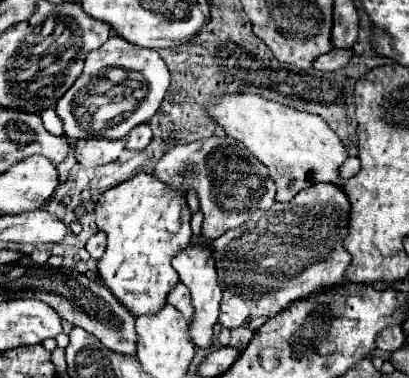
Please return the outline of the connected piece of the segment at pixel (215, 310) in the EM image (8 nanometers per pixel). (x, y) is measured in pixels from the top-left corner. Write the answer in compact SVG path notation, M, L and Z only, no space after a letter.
M203 244L187 246L183 252L179 252L177 258L173 258L173 268L177 270L181 282L191 290L191 304L195 308L193 320L189 322L189 340L195 348L211 348L213 346L213 326L219 318L219 304L221 304L221 288L217 286L217 272L213 266L211 252L205 250Z

